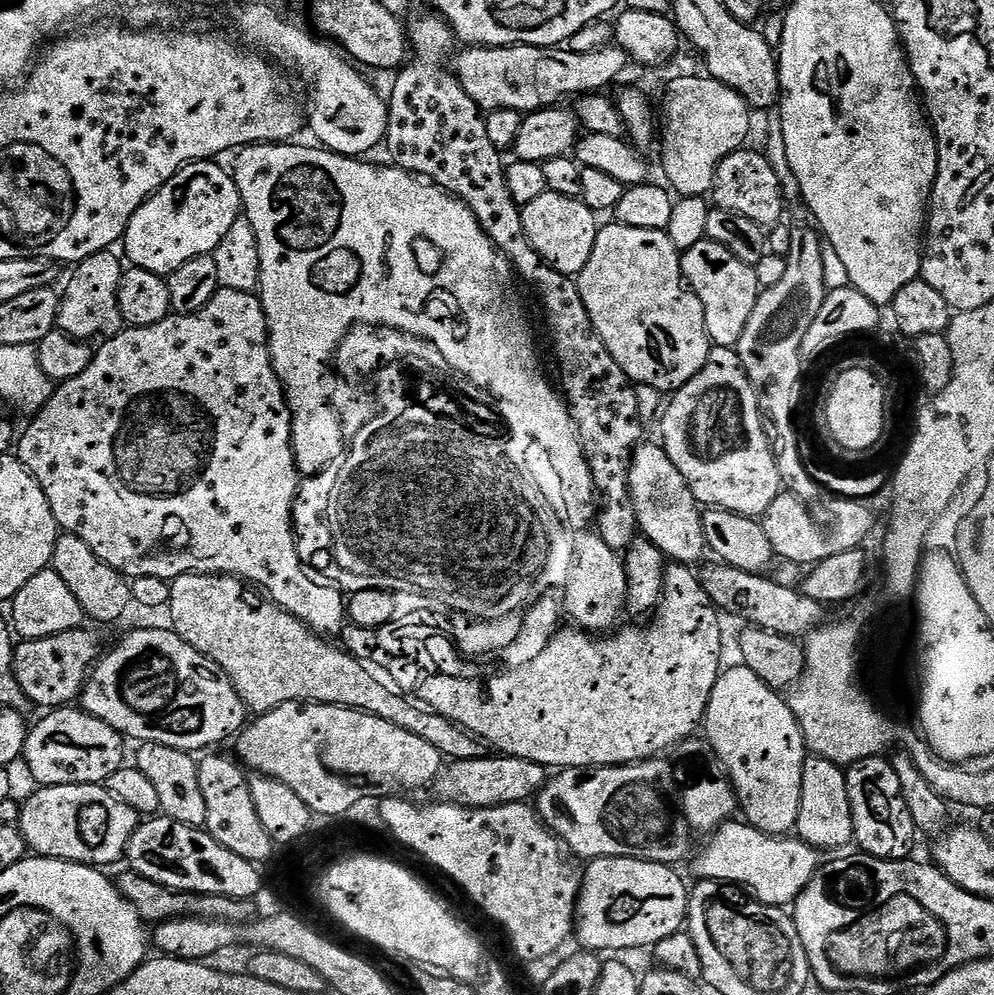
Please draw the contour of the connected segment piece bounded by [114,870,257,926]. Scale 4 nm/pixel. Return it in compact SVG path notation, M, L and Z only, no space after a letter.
M124 870L120 877L115 877L114 883L123 896L132 903L134 910L138 910L141 918L152 926L161 924L165 920L181 918L223 920L226 924L241 926L240 924L244 923L247 925L257 915L257 913L255 914L257 905L251 900L231 900L225 896L215 896L214 894L200 896L196 892L176 892L173 888L162 886L131 870Z

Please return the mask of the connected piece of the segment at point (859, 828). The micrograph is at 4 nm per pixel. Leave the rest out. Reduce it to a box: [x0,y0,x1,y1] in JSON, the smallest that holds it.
[847,755,918,860]

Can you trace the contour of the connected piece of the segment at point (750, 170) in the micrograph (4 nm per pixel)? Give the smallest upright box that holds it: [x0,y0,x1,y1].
[710,146,786,230]

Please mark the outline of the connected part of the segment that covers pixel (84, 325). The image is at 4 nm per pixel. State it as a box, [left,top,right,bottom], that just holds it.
[56,251,126,341]

